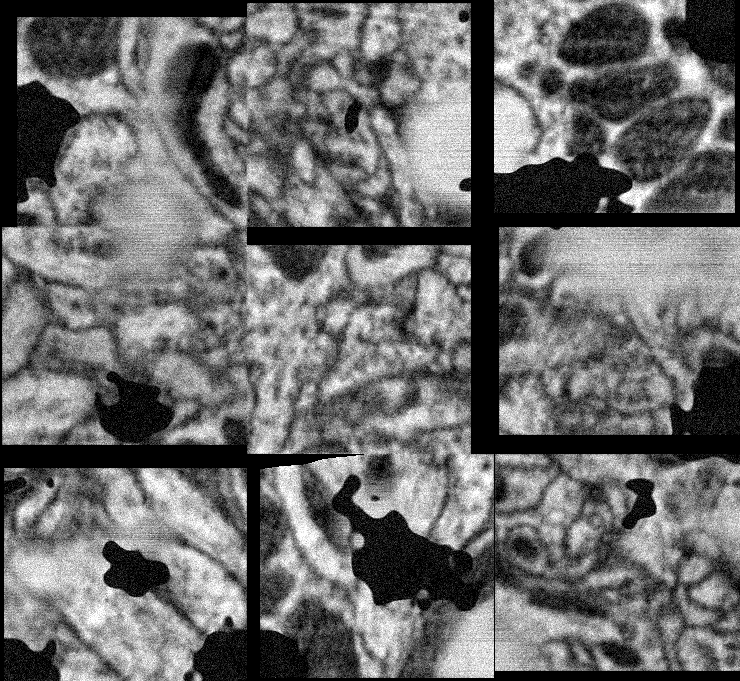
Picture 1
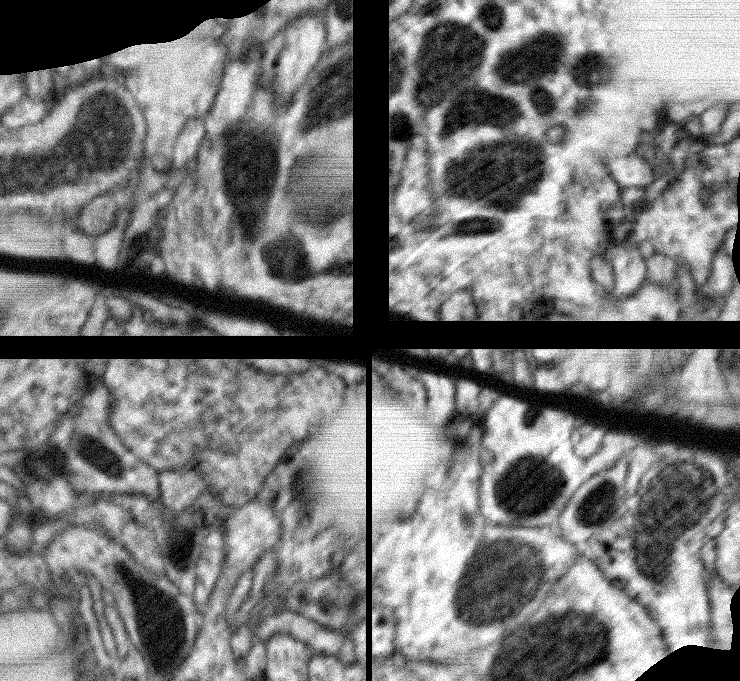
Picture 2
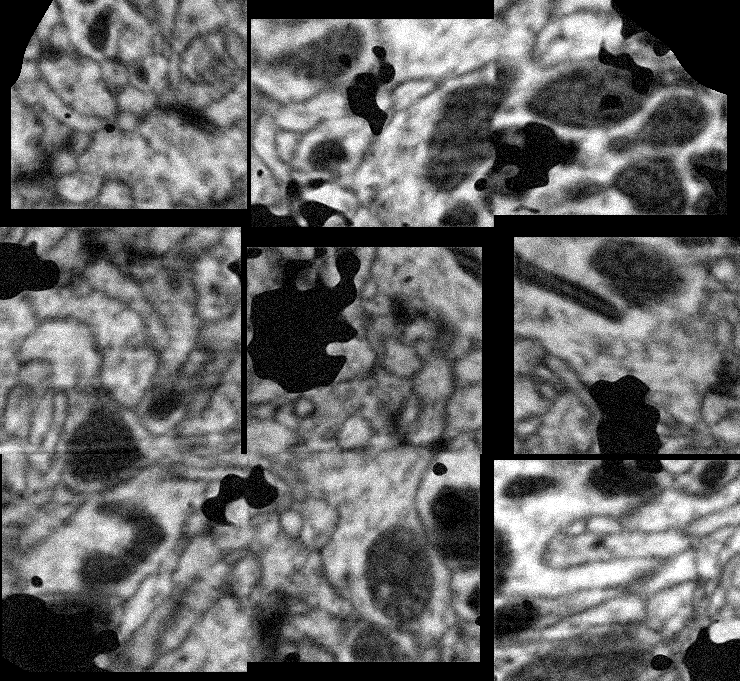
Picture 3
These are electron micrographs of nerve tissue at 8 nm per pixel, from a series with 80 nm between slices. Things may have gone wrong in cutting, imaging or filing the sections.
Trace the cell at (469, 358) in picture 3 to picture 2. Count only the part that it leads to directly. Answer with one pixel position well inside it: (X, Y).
(458, 311)

